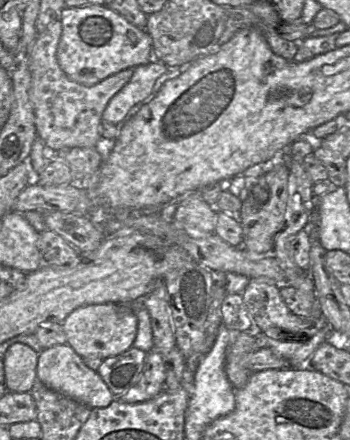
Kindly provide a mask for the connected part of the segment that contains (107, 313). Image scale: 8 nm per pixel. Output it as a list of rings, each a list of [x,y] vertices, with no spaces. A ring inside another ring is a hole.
[[[113,302],[81,306],[72,311],[62,322],[66,344],[82,358],[106,359],[133,347],[137,333],[137,315],[128,304]]]

